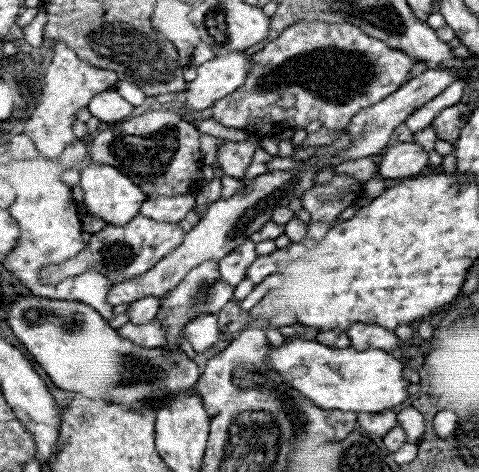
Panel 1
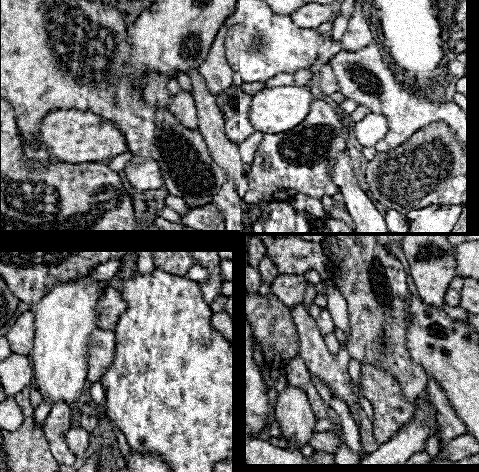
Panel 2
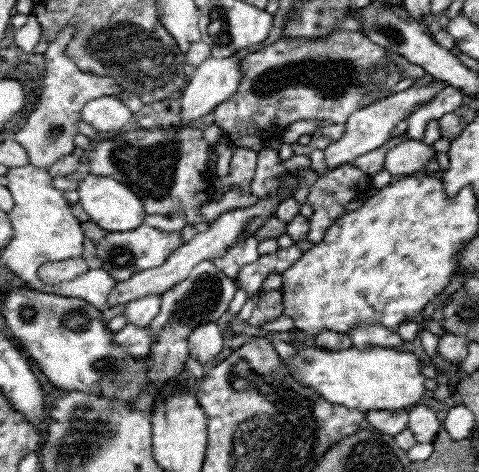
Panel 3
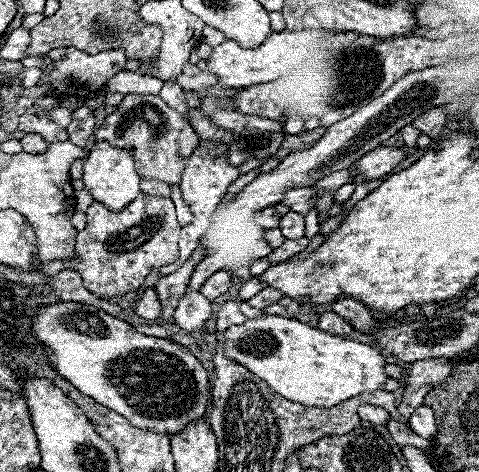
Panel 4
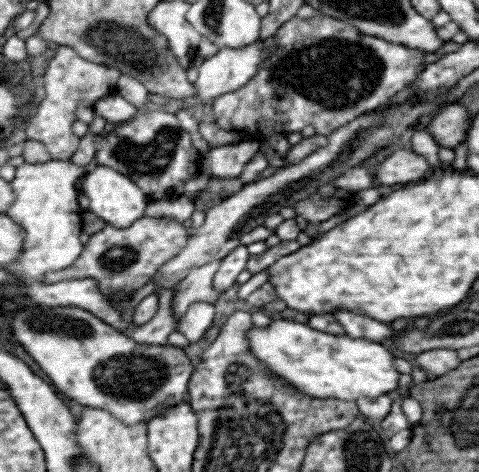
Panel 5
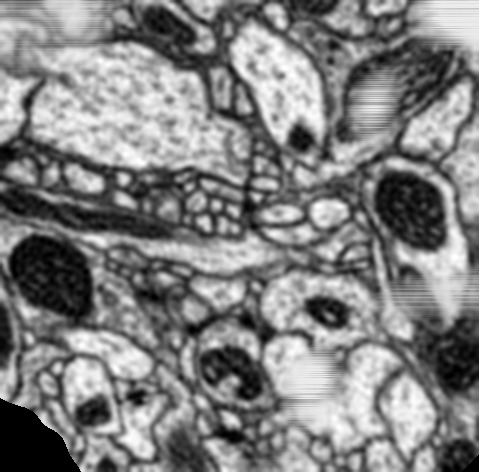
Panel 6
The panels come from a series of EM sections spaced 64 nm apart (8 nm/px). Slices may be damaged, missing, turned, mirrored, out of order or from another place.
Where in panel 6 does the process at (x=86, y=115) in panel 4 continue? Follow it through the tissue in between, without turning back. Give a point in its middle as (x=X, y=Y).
(x=266, y=426)

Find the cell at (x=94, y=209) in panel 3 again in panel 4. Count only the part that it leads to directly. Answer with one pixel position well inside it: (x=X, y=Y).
(x=110, y=175)

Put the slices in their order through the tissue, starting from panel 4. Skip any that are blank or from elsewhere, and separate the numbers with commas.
4, 6, 5, 1, 3, 2

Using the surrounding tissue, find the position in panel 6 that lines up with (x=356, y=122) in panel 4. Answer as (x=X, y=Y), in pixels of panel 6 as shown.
(x=77, y=231)

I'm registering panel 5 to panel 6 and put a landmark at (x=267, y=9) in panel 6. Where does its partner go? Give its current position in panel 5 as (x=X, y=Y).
(x=383, y=402)

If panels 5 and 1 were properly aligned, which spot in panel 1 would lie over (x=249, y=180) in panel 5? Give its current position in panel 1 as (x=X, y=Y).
(x=252, y=172)

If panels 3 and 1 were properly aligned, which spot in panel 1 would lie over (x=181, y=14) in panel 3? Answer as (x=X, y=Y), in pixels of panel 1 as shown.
(x=182, y=21)

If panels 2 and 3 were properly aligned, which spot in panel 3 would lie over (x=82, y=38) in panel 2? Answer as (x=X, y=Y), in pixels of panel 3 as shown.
(x=80, y=436)

